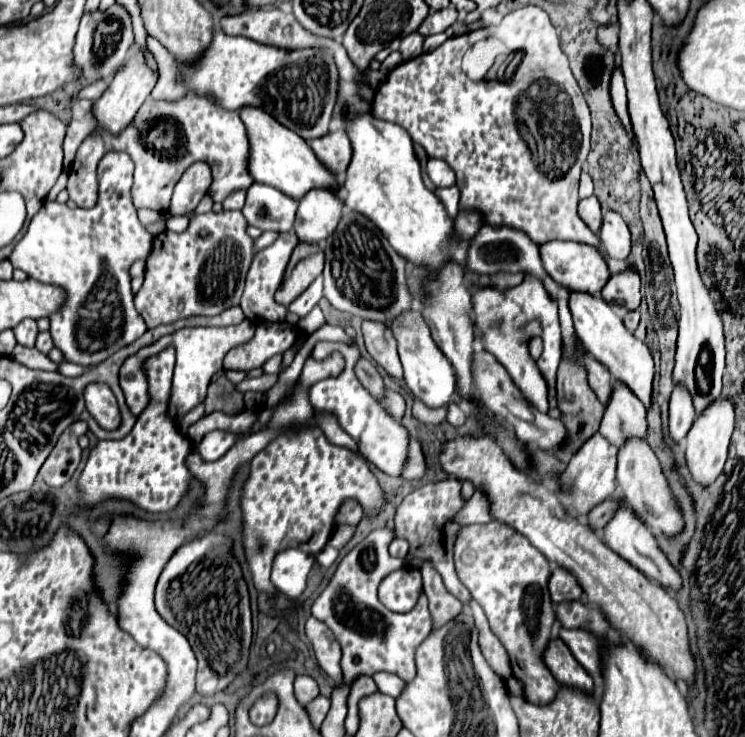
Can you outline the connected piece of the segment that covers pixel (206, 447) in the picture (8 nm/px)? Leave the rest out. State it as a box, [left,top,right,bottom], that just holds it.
[196,430,235,461]

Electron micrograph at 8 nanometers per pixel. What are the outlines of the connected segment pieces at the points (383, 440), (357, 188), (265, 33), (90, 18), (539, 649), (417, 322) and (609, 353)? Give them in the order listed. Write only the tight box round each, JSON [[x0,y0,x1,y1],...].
[[311,341,409,477],[333,95,469,267],[221,7,359,81],[73,3,133,95],[455,523,559,705],[387,311,455,409],[569,291,653,407]]

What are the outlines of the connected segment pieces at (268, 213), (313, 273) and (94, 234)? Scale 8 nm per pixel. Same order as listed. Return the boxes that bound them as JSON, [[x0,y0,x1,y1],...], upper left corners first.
[[243,183,299,233],[275,243,323,307],[11,153,153,367]]

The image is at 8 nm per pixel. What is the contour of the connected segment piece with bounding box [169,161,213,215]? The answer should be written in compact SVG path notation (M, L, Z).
M203 161L193 163L183 173L183 177L179 179L179 183L175 187L169 211L173 215L185 215L187 211L193 211L199 205L201 195L207 193L207 189L211 187L211 181L213 181L211 167L207 167L207 163L203 163Z

